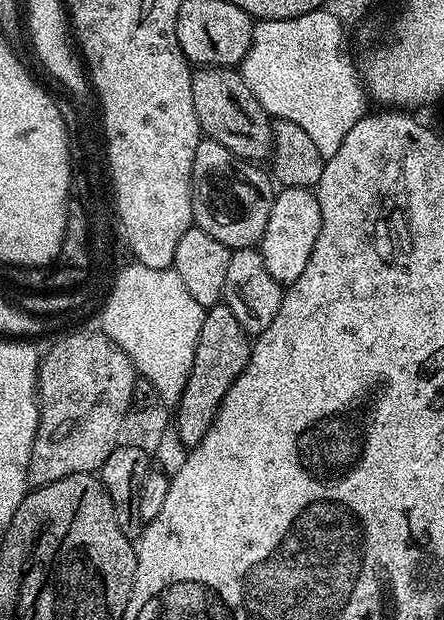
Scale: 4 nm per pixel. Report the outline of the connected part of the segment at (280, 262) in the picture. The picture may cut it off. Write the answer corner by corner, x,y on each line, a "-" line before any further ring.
280,187
269,210
269,222
265,222
265,234
257,245
269,274
273,274
278,284
286,286
301,278
305,265
309,263
309,254
313,254
313,246
317,246
317,234
321,234
318,195
310,188

